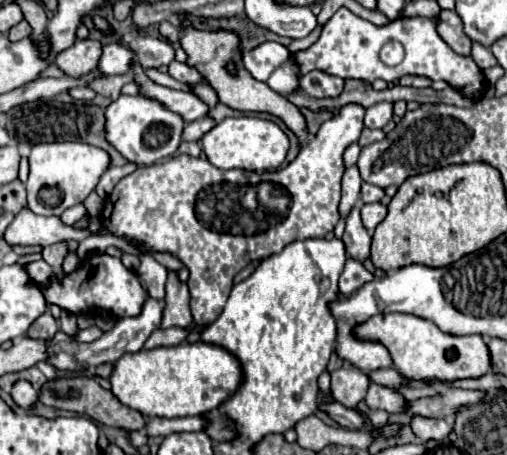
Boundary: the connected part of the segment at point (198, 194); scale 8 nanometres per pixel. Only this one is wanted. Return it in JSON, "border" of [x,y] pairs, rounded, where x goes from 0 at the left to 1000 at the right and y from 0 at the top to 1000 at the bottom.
{"border":[[[682,231],[651,266],[635,270],[623,301],[604,314],[588,345],[548,376],[477,376],[477,371],[430,371],[406,345],[347,341],[327,358],[304,358],[292,367],[272,367],[260,385],[233,398],[225,420],[205,446],[201,495],[217,516],[256,525],[256,538],[268,543],[280,560],[335,556],[359,574],[375,596],[371,635],[375,635],[375,679],[383,710],[402,719],[426,705],[434,684],[446,670],[446,657],[458,635],[458,613],[489,578],[513,574],[536,556],[552,556],[560,538],[584,525],[639,521],[651,512],[667,481],[671,446],[671,407],[679,385],[679,327],[706,310],[718,284],[718,235]]]}

